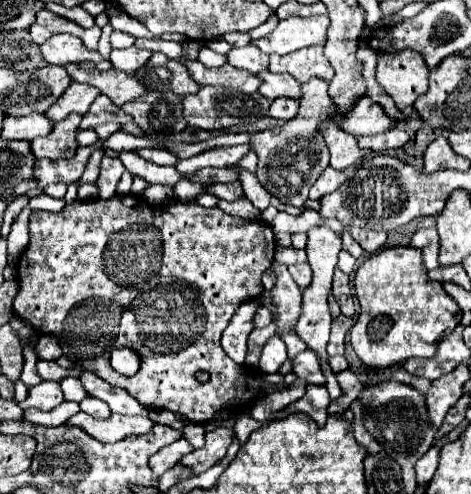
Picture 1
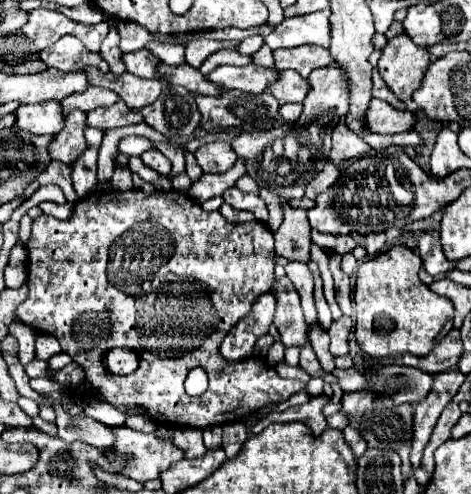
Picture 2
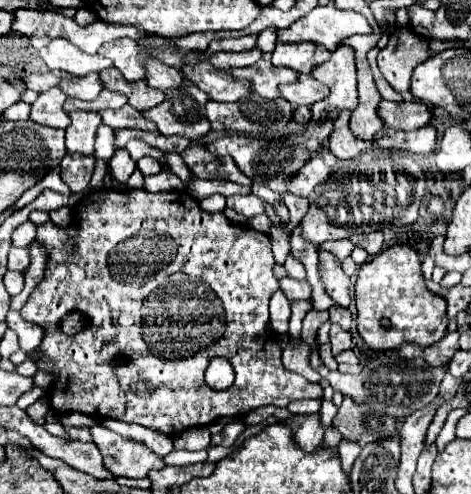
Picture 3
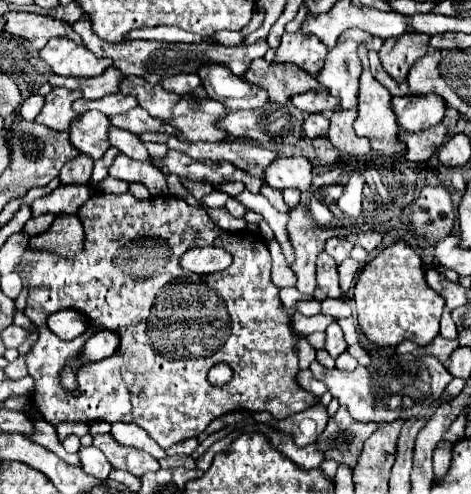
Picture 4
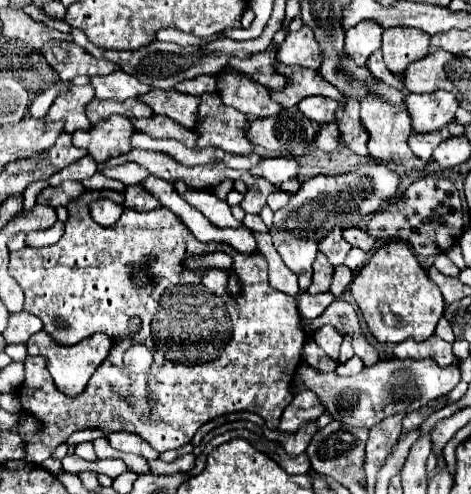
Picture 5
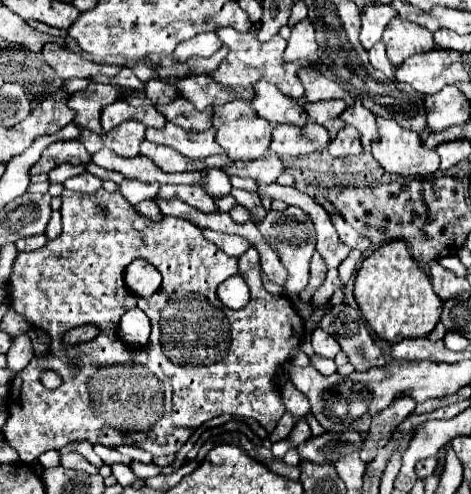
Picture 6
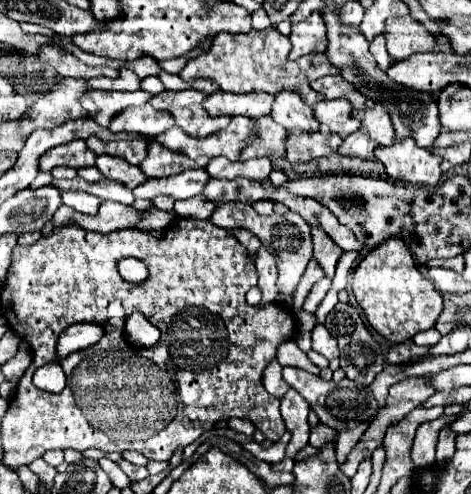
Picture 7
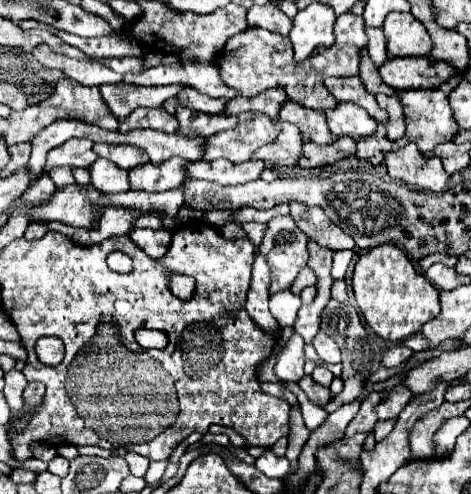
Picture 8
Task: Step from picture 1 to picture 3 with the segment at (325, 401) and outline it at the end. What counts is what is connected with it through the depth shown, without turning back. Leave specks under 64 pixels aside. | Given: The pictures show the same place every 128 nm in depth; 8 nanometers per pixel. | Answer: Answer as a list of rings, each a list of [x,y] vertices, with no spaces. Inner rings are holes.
[[[318,414],[294,416],[292,420],[286,420],[286,424],[292,428],[292,440],[304,452],[314,452],[314,450],[318,450],[322,446],[324,426],[320,424]]]

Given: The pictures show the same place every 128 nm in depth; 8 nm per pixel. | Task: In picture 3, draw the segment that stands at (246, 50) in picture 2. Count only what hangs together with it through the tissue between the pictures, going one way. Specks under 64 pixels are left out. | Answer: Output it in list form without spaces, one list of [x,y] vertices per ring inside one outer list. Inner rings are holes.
[[[270,26],[270,28],[260,32],[260,36],[258,36],[258,48],[262,48],[262,52],[274,52],[276,32],[278,32],[278,28],[274,28],[274,26]]]

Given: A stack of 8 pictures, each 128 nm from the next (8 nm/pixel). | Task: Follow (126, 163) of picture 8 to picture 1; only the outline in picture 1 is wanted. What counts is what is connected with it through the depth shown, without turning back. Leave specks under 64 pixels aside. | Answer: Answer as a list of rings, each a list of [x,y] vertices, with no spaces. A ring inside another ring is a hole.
[[[70,114],[66,120],[56,122],[54,130],[48,136],[32,140],[32,152],[38,158],[48,158],[48,160],[68,160],[76,154],[78,142],[76,142],[76,132],[80,126],[82,116],[80,114]]]

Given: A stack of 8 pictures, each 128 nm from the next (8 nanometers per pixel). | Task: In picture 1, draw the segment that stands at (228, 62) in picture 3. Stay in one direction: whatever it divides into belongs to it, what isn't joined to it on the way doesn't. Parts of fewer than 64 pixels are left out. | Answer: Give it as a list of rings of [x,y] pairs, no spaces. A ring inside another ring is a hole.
[[[202,48],[198,60],[200,60],[204,66],[208,66],[208,68],[220,68],[220,66],[224,66],[224,64],[228,62],[224,54],[218,54],[218,52],[210,50],[210,48]]]

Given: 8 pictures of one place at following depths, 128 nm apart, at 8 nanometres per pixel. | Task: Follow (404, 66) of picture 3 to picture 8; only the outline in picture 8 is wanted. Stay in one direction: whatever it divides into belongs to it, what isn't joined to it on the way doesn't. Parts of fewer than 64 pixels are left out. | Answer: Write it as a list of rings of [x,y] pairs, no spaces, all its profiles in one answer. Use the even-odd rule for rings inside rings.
[[[390,12],[384,20],[386,46],[390,56],[428,56],[432,50],[430,36],[410,12]]]

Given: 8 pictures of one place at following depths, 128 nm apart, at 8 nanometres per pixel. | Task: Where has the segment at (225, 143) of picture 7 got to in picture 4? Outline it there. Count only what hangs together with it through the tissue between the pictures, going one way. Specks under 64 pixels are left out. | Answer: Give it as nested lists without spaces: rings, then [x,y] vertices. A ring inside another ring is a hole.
[[[132,108],[124,114],[112,116],[112,124],[124,130],[130,130],[134,134],[142,134],[142,132],[166,132],[166,134],[178,134],[176,128],[172,128],[168,122],[150,116],[148,112],[144,112],[144,108]]]

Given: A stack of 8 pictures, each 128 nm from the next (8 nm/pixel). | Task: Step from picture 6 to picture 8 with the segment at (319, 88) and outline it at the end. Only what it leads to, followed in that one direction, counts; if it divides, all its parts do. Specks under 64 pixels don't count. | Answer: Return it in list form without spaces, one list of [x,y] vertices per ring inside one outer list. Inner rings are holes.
[[[328,78],[326,80],[328,90],[338,102],[354,102],[360,104],[367,112],[370,112],[380,124],[388,122],[388,114],[378,106],[375,95],[366,92],[360,78]]]

